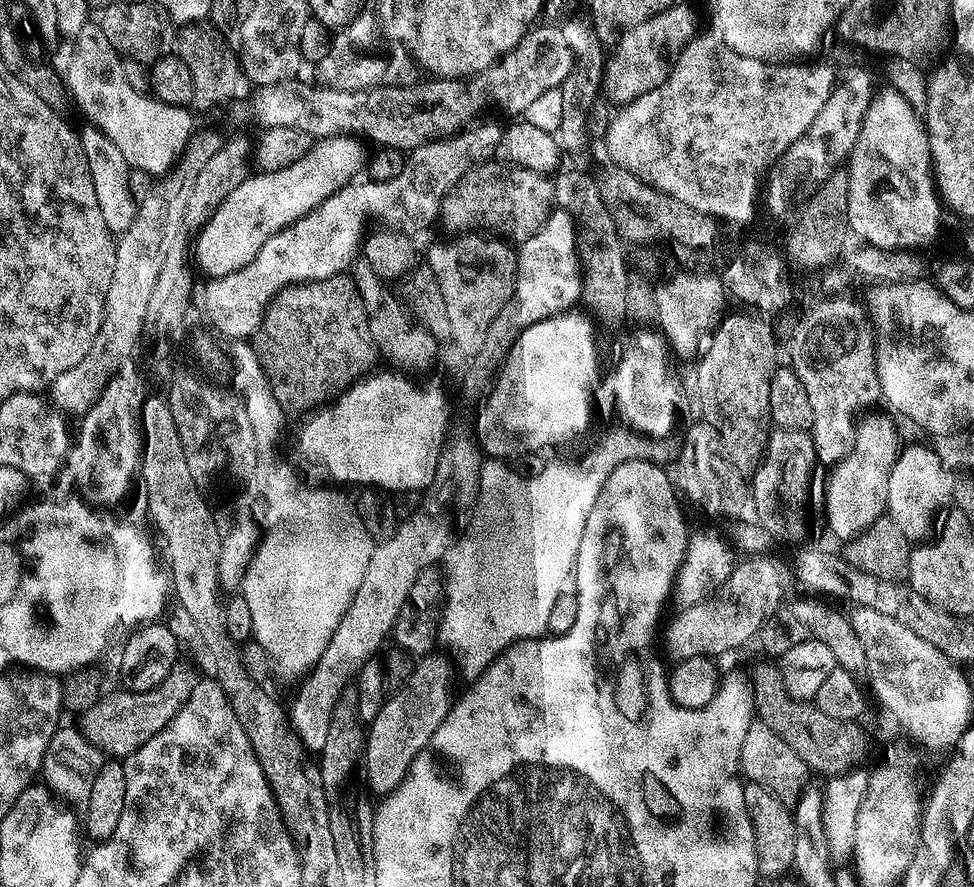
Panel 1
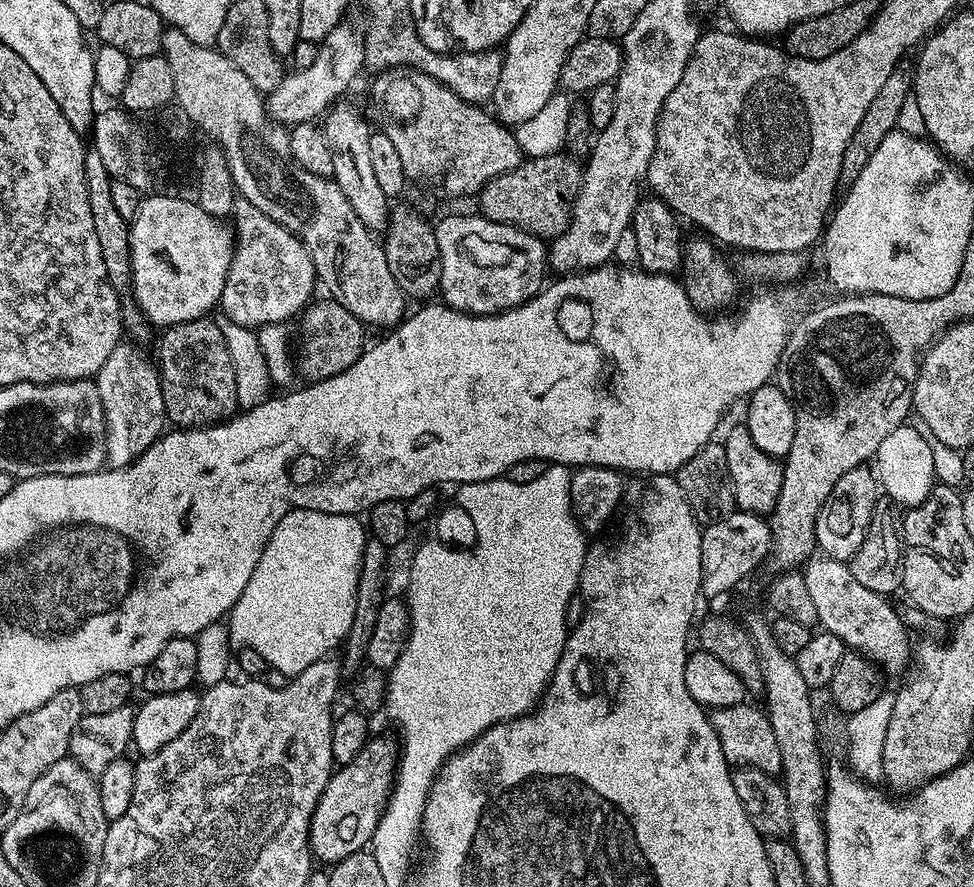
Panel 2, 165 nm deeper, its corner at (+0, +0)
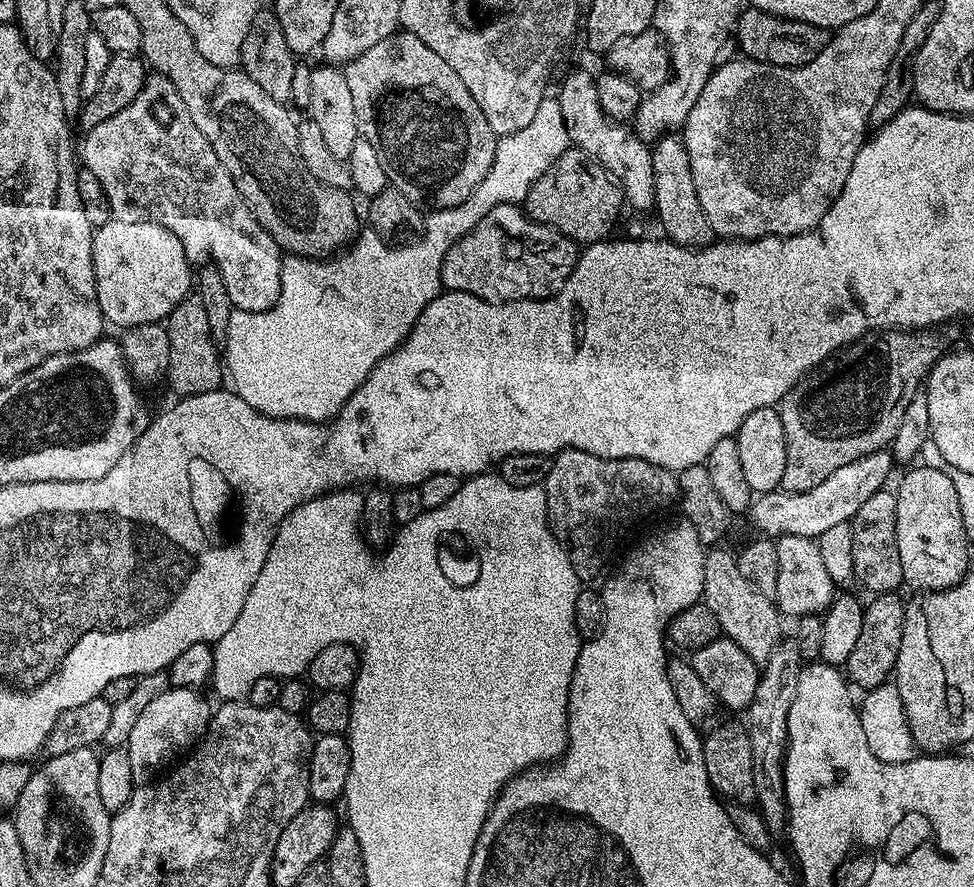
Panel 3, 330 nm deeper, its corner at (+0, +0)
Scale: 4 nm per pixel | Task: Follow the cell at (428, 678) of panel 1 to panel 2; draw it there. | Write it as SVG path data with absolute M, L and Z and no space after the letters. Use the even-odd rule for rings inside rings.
M369 739L356 760L337 767L320 791L308 827L308 846L324 866L337 864L355 852L369 847L384 807L388 804L390 781L394 776L394 748L384 740Z

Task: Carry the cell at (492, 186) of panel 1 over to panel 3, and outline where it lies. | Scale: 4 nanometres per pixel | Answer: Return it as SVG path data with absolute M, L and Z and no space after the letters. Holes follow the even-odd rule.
M569 146L557 160L530 186L522 207L530 219L550 226L564 236L575 240L577 245L587 246L607 240L616 228L620 208L625 207L624 193L610 173L575 146Z

